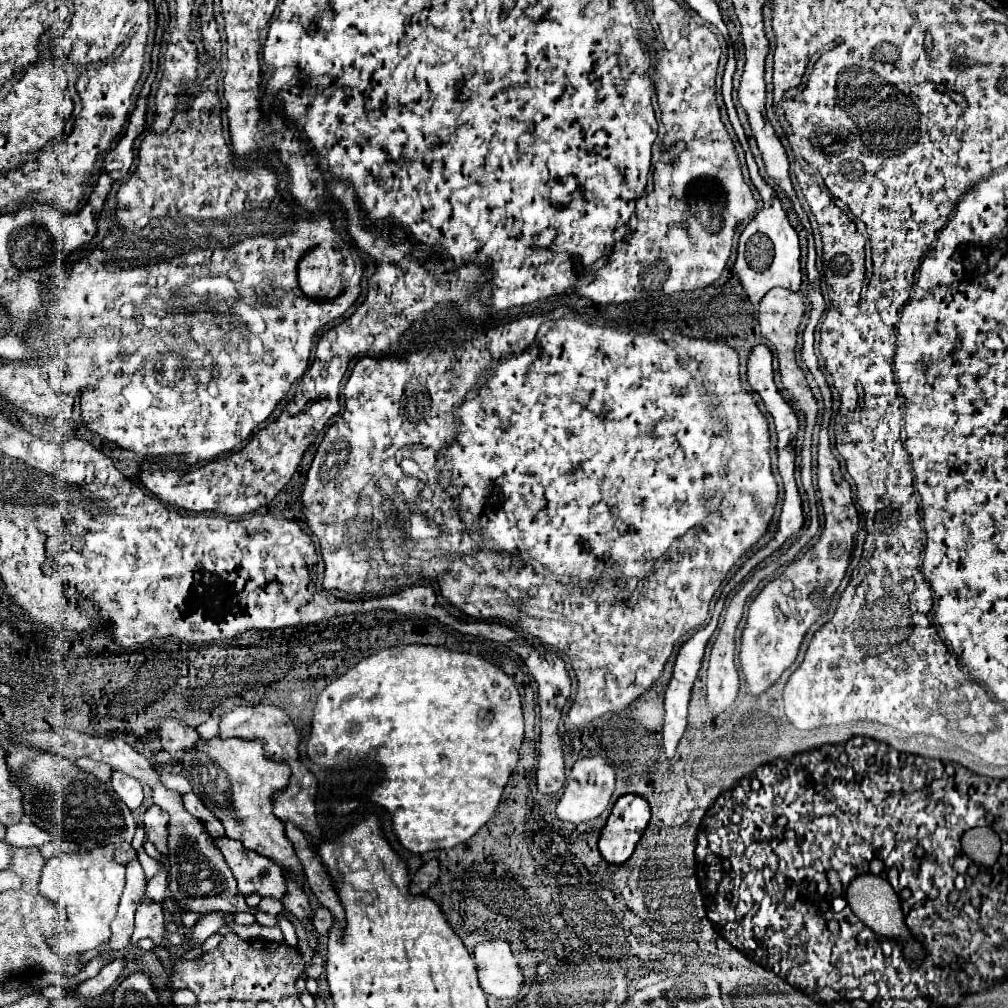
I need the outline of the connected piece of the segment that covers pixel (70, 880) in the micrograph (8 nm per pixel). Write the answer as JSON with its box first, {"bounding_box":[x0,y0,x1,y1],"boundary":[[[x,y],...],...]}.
{"bounding_box":[39,846,125,956],"boundary":[[[113,846],[95,848],[81,854],[63,854],[47,860],[41,870],[39,892],[49,898],[61,914],[59,932],[47,938],[47,944],[59,956],[79,956],[99,948],[109,940],[109,924],[117,914],[119,898],[125,888],[125,866],[113,862]]]}

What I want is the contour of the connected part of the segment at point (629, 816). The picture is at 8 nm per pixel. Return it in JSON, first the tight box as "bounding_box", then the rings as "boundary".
{"bounding_box":[601,794,651,864],"boundary":[[[637,794],[621,796],[613,806],[611,816],[607,818],[605,828],[601,830],[601,856],[609,864],[625,864],[641,840],[649,818],[651,808],[645,798]]]}

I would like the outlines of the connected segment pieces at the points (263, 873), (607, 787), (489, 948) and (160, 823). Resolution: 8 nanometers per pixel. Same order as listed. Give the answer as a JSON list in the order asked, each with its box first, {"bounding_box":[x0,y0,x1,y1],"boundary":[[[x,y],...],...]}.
[{"bounding_box":[215,838,287,898],"boundary":[[[217,838],[215,844],[223,852],[229,868],[233,870],[233,876],[239,882],[239,892],[243,896],[257,892],[261,898],[285,898],[287,882],[281,868],[273,860],[259,856],[257,852],[245,850],[239,840]]]},{"bounding_box":[555,756,615,824],"boundary":[[[601,756],[577,760],[567,776],[567,786],[563,790],[563,796],[557,802],[557,808],[555,808],[557,818],[571,824],[581,824],[585,820],[597,818],[607,808],[613,788],[615,788],[615,772]]]},{"bounding_box":[473,942,523,998],"boundary":[[[483,942],[475,948],[473,956],[479,972],[479,986],[485,994],[493,998],[517,998],[523,974],[507,942]]]},{"bounding_box":[143,806,169,852],"boundary":[[[151,806],[151,808],[147,808],[143,820],[145,820],[147,840],[159,852],[167,852],[167,822],[169,822],[169,814],[163,812],[159,806]]]}]

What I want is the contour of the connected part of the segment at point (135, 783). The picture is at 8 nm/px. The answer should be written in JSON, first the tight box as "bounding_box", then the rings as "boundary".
{"bounding_box":[111,772,145,812],"boundary":[[[113,772],[111,776],[111,786],[117,792],[117,796],[127,804],[127,808],[131,812],[139,810],[143,806],[145,794],[143,794],[143,786],[139,780],[123,774],[123,772]]]}

